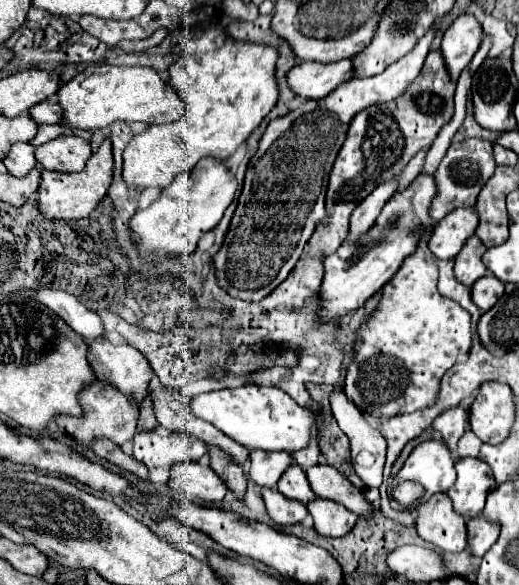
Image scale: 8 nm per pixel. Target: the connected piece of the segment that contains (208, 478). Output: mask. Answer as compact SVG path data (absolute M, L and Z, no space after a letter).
M175 463L171 467L169 487L179 491L189 501L221 501L227 493L227 485L223 479L211 469L201 463Z

